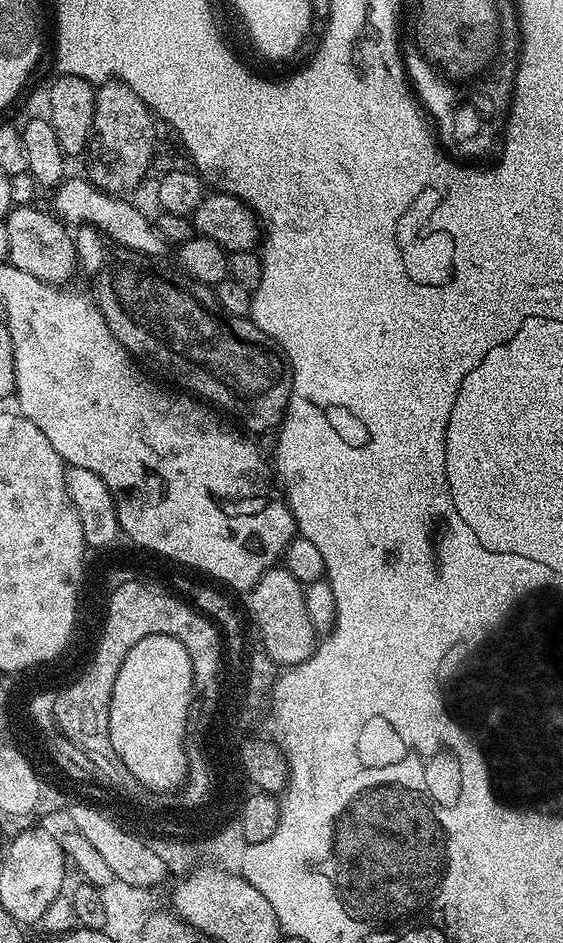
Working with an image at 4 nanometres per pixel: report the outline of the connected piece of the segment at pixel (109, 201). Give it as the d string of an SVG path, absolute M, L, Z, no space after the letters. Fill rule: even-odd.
M83 175L72 176L60 181L54 189L51 207L55 215L68 226L87 226L95 228L101 233L106 234L109 241L121 244L121 249L127 250L132 254L139 254L141 257L164 256L170 252L170 245L164 236L158 231L155 223L151 219L147 220L134 205L131 199L121 198L116 194L103 192L96 187L91 180Z

